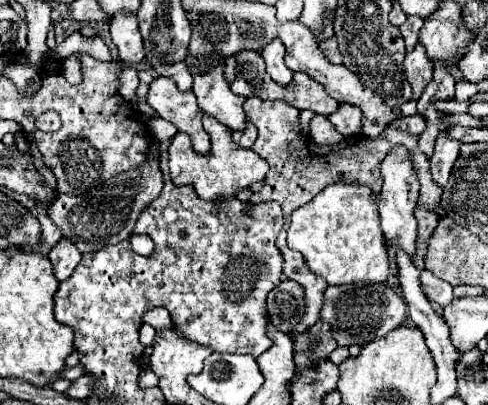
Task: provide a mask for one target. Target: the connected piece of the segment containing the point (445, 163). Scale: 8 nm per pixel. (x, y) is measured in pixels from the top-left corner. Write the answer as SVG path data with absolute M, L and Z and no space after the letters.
M440 133L436 139L436 149L434 155L430 157L430 175L436 181L436 185L446 185L452 165L460 155L460 141L448 139L446 133Z

